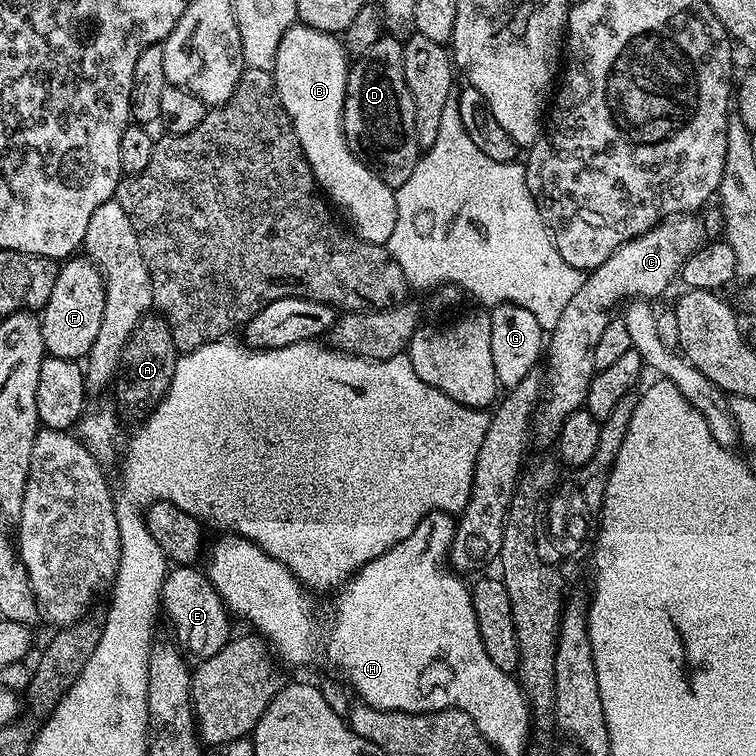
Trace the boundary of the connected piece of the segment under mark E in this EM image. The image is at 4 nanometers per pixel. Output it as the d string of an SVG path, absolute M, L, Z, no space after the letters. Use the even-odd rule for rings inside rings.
M176 566L173 569L173 572L171 569L165 575L164 585L160 591L162 612L168 615L168 620L172 623L172 632L176 635L175 643L189 657L196 656L197 661L202 661L216 654L230 638L230 613L224 607L222 598L214 590L207 575L201 569L199 572L199 567Z

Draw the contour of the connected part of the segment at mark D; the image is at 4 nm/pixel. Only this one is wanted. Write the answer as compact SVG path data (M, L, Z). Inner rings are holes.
M395 35L381 36L370 50L359 53L351 61L344 99L346 142L394 190L414 174L414 166L422 155L414 122L414 98L410 98L406 86L403 57L404 45Z

